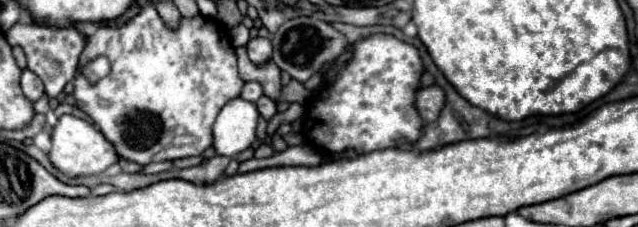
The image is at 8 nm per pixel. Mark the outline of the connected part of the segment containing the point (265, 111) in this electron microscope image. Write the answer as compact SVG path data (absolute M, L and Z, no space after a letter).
M266 95L264 97L260 97L258 99L258 103L256 103L256 107L258 107L258 111L260 111L260 115L266 119L266 121L270 121L276 113L278 113L278 109L276 109L276 103L272 101L272 99L268 99Z

